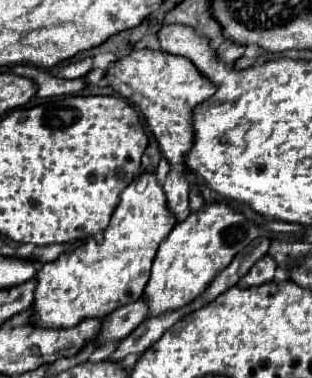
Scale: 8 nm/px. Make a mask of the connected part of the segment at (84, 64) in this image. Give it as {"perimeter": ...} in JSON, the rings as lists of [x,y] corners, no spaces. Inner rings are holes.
{"perimeter":[[[81,59],[81,61],[75,61],[75,63],[69,63],[63,67],[61,71],[61,77],[63,79],[79,79],[79,77],[85,77],[93,67],[93,61],[91,59]]]}

